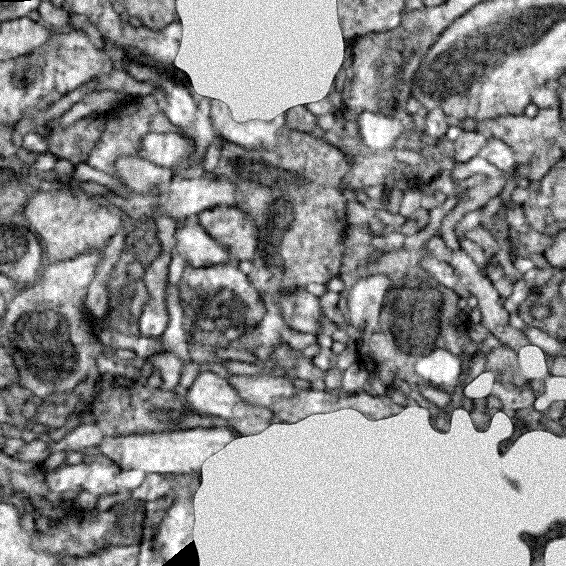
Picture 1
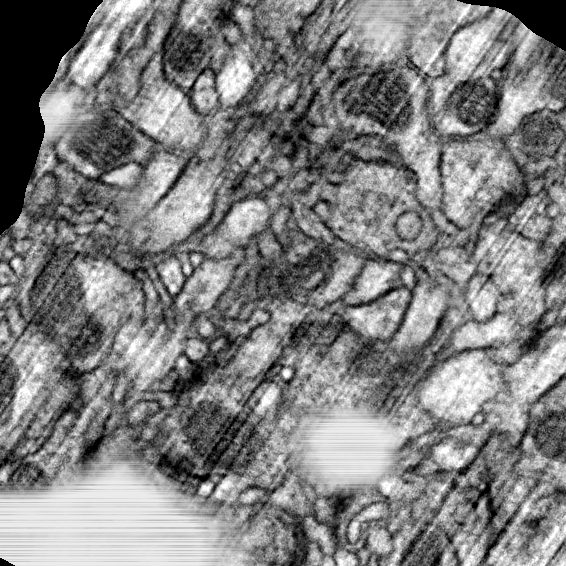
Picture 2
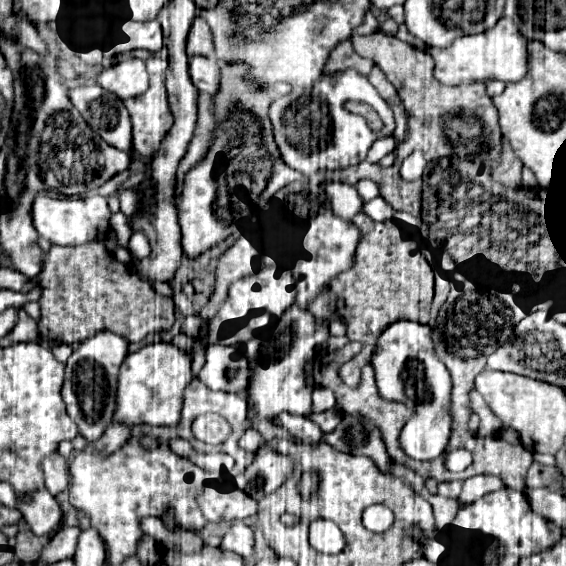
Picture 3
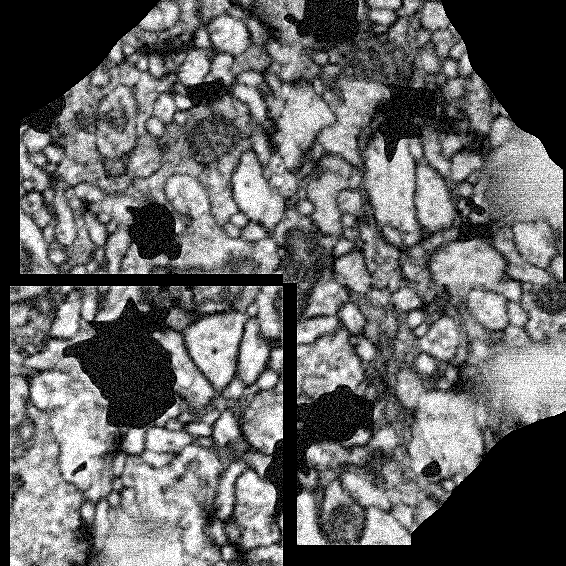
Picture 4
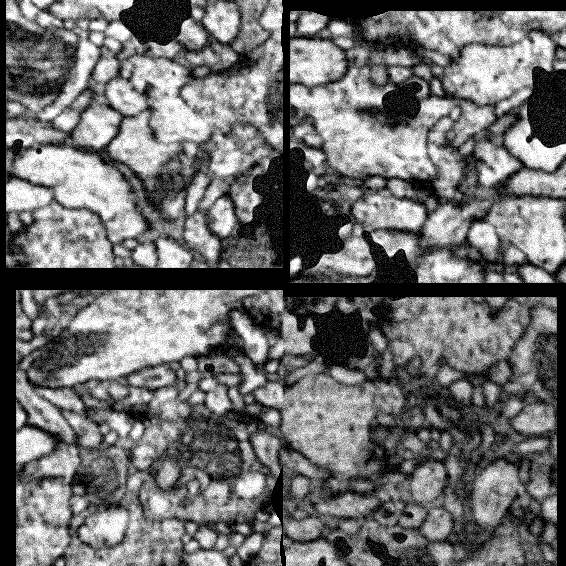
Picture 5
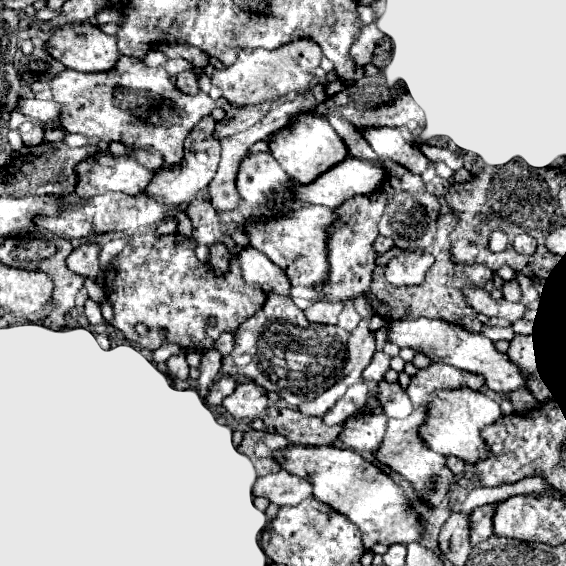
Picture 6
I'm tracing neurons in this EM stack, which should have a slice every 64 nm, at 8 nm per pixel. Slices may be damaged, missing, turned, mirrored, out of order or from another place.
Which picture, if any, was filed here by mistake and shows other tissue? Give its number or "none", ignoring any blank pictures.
3

